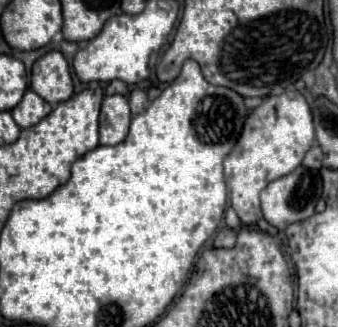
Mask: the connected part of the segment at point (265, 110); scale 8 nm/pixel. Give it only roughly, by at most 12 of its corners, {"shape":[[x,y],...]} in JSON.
{"shape":[[298,90],[252,110],[224,158],[230,202],[262,218],[266,184],[294,172],[312,142]]}

